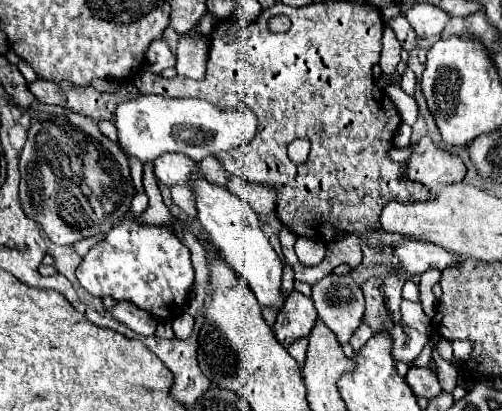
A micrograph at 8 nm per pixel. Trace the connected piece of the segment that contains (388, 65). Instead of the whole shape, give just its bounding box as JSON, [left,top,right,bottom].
[380,23,400,83]

